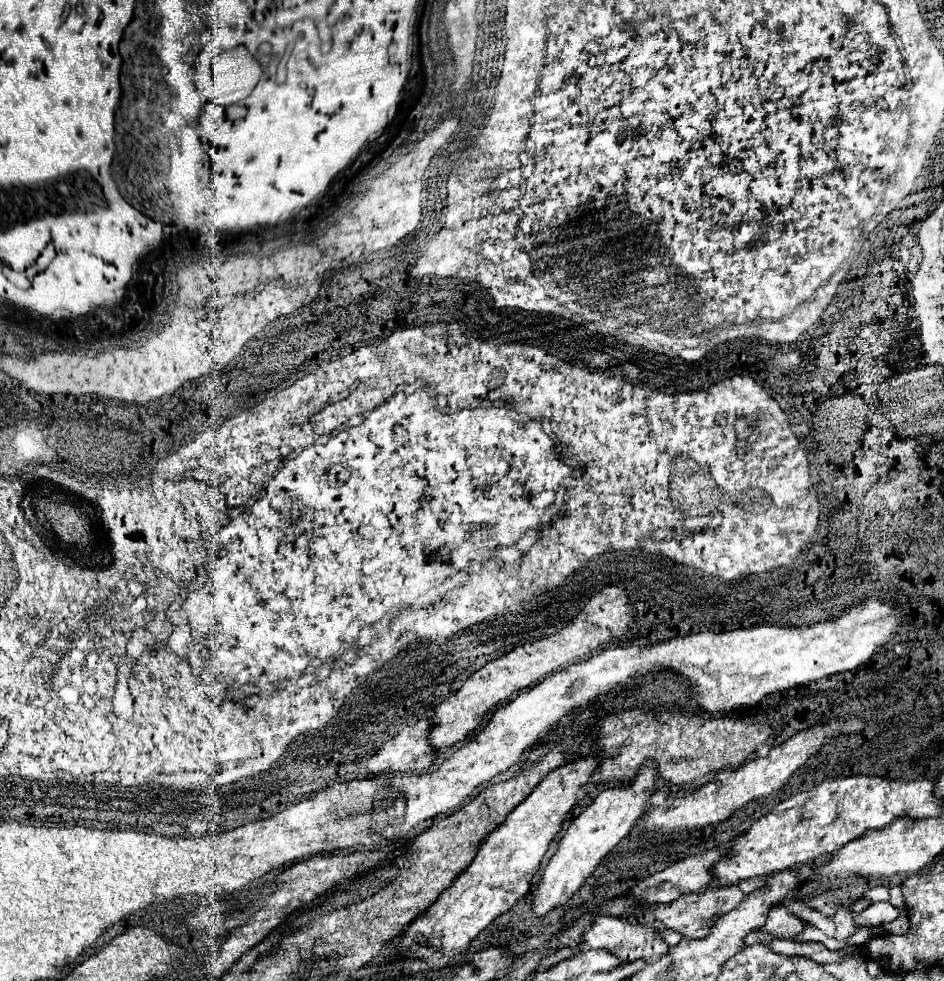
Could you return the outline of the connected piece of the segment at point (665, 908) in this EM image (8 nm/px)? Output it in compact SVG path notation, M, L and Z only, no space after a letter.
M705 889L705 891L697 891L697 893L689 893L685 897L679 897L673 903L667 905L657 905L655 907L655 917L663 921L665 927L679 931L681 935L689 937L689 939L701 939L707 937L715 925L715 921L729 913L731 909L735 909L739 905L739 901L743 901L745 895L741 893L741 889Z

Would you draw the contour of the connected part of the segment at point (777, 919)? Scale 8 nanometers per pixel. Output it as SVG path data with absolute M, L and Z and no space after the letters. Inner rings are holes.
M773 905L773 907L769 907L765 925L759 927L757 931L769 933L773 937L783 937L787 941L797 941L797 937L805 929L809 929L809 923L805 923L799 917L793 917L783 905Z

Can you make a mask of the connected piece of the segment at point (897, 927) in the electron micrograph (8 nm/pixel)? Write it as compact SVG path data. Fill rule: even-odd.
M901 913L899 919L891 921L891 923L885 923L883 925L883 931L889 931L893 935L907 935L909 933L909 919L907 919L907 913Z

